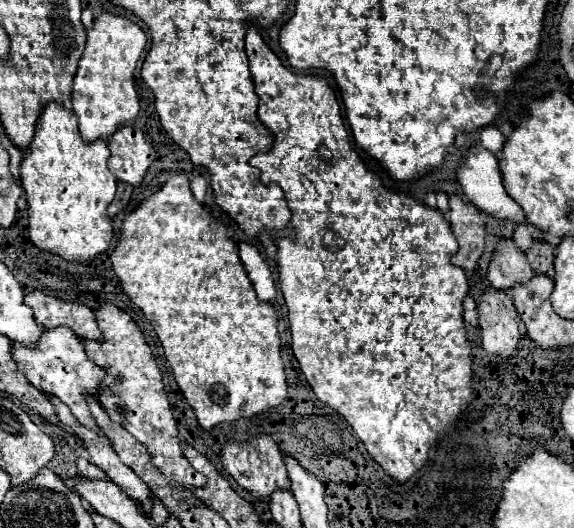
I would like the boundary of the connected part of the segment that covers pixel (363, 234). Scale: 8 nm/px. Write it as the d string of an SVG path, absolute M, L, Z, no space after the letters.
M248 27L248 33L246 33L246 53L248 53L248 59L250 59L250 73L252 73L252 79L254 79L254 85L256 85L256 93L258 93L258 97L260 97L260 103L258 103L258 117L260 117L260 121L264 123L264 127L266 129L270 129L272 133L274 133L274 145L272 145L272 149L268 151L268 153L256 153L252 159L250 159L250 163L254 165L254 167L258 167L260 171L262 171L262 181L266 183L266 185L270 185L270 183L276 183L276 185L280 185L282 187L282 191L284 191L284 199L288 201L288 207L290 207L290 211L292 211L292 219L290 219L290 229L294 231L294 237L292 235L278 235L276 239L274 239L274 243L276 243L276 247L278 247L278 275L280 275L280 289L282 289L282 295L284 295L284 299L286 299L286 305L288 305L288 319L290 319L290 333L292 336L292 351L294 351L294 355L296 355L296 359L298 359L298 363L300 363L300 369L302 369L302 373L304 373L304 377L306 377L306 381L310 383L310 387L312 387L312 391L316 393L316 397L322 401L322 403L326 403L326 405L330 405L334 411L338 411L348 423L350 423L350 427L356 431L356 435L364 441L364 445L366 445L366 449L368 449L368 453L372 455L372 459L374 461L378 461L380 465L382 465L382 469L384 471L388 471L394 479L398 479L400 483L404 483L408 477L412 477L424 463L426 463L426 459L428 459L428 451L430 451L430 447L434 445L434 443L438 443L438 441L442 441L444 437L446 437L446 433L450 431L450 427L452 427L452 423L462 415L462 411L466 409L466 405L472 401L472 389L470 389L470 379L472 379L472 353L470 353L470 345L468 345L468 339L466 339L466 331L464 331L464 321L462 321L462 299L464 299L464 295L468 293L468 279L466 279L466 275L464 275L464 271L460 269L460 267L456 267L456 265L452 265L452 253L456 253L456 249L458 249L458 241L456 241L456 237L454 237L454 233L452 233L452 227L450 227L450 223L446 221L446 217L444 217L444 213L440 211L440 209L436 209L436 207L428 207L428 205L424 205L424 203L420 203L420 201L416 201L416 199L412 199L408 193L402 193L402 191L394 191L394 189L390 189L390 187L386 187L384 183L382 183L382 179L372 171L372 169L368 169L368 165L362 161L362 157L352 149L352 145L350 145L350 141L348 141L348 133L346 133L346 127L344 127L344 119L342 119L342 111L340 111L340 105L338 105L338 101L336 101L336 93L334 93L334 89L328 85L328 81L326 81L326 77L324 75L298 75L298 73L292 73L290 69L286 69L284 65L282 65L282 61L270 51L270 47L264 43L264 39L260 37L260 33L258 33L258 27Z

